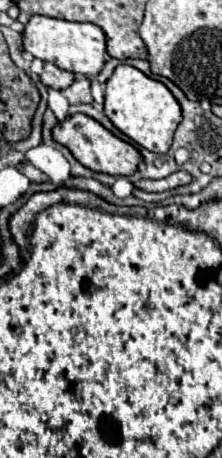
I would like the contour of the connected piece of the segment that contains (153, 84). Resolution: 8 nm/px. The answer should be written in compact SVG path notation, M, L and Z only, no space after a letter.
M123 63L107 81L105 115L121 133L125 133L141 147L153 153L167 153L173 143L173 133L181 123L181 105L161 81L151 79L139 69Z

